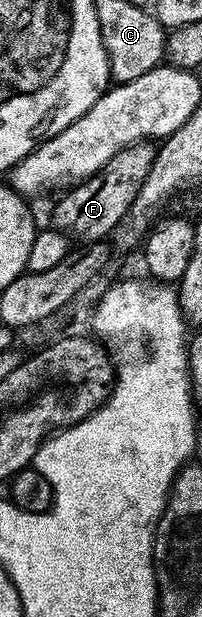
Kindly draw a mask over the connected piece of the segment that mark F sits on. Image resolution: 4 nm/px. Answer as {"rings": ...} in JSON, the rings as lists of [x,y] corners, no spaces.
{"rings":[[[149,142],[132,144],[119,150],[119,154],[115,154],[115,158],[111,158],[111,162],[107,162],[107,166],[103,166],[97,175],[70,187],[62,195],[66,196],[53,208],[52,227],[58,232],[64,232],[74,241],[104,241],[105,235],[108,232],[110,235],[119,221],[125,217],[131,202],[135,202],[143,186],[143,178],[147,178],[147,170],[151,170],[151,162],[155,162],[156,157],[157,148]]]}

